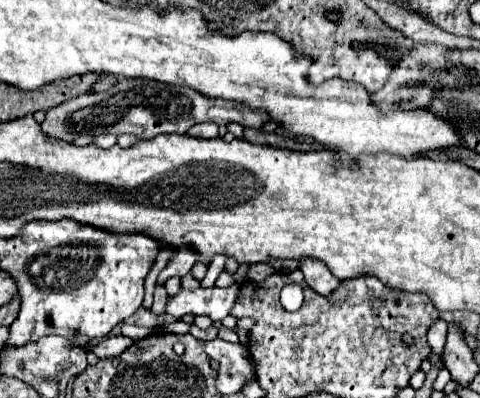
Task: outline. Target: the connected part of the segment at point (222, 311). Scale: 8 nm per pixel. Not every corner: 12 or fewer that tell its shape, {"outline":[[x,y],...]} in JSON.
{"outline":[[240,286],[180,290],[166,314],[226,318]]}

